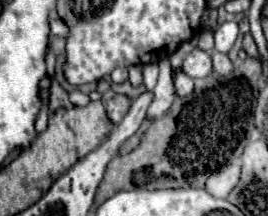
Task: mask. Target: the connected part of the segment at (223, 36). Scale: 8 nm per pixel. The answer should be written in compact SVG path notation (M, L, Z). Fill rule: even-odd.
M225 22L225 24L221 24L221 26L217 28L217 32L215 32L215 48L217 48L219 52L227 54L227 52L233 48L237 36L239 36L239 26L237 26L237 22Z

